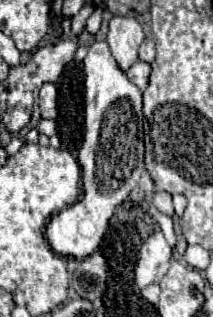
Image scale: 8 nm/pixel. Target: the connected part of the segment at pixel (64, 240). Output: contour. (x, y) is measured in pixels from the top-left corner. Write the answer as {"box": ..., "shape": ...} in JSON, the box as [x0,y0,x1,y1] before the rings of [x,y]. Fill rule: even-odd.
{"box":[46,42,144,258],"shape":[[[94,42],[84,58],[84,142],[78,152],[82,196],[46,224],[46,238],[60,256],[86,258],[98,250],[108,222],[122,200],[138,186],[144,170],[142,92],[126,78],[110,54],[108,42]]]}

